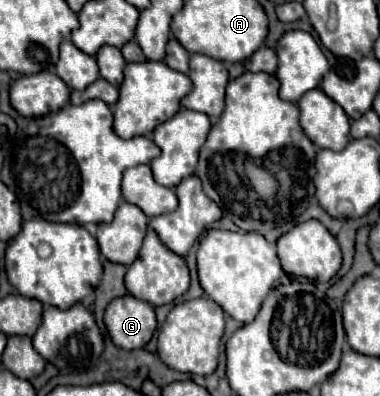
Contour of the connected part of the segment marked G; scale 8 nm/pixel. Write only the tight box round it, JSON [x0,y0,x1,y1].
[104,295,156,351]

